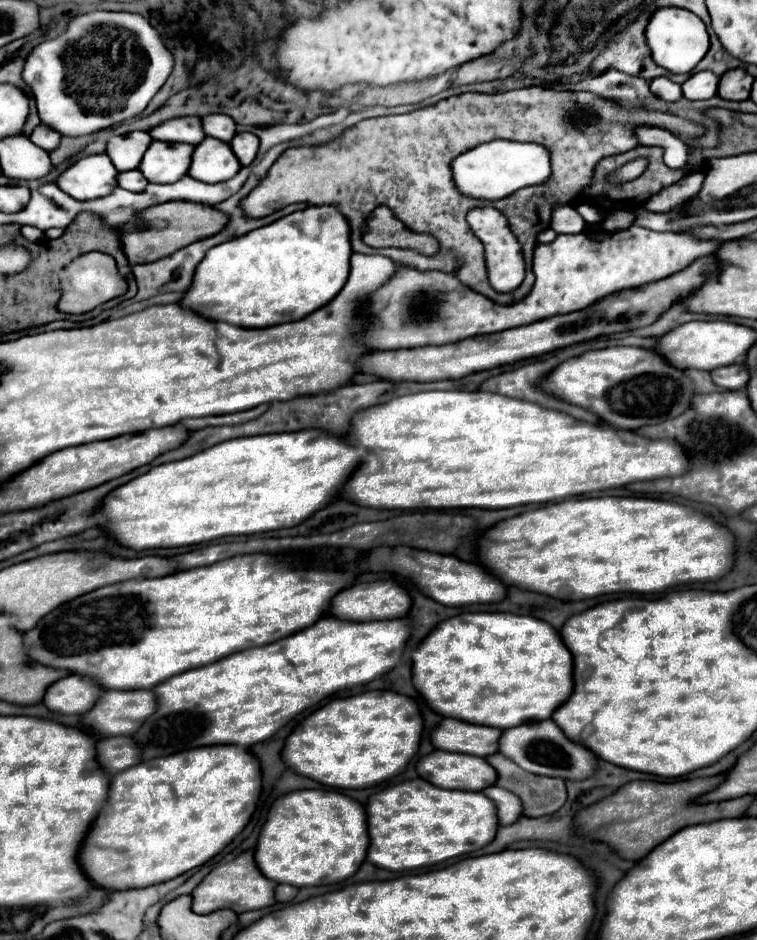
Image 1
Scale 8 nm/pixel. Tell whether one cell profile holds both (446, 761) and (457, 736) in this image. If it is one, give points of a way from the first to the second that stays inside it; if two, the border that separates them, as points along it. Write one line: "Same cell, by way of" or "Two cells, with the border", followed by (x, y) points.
Two cells, with the border (436, 749), (444, 750), (447, 752), (456, 752), (473, 756), (480, 756), (485, 759)

